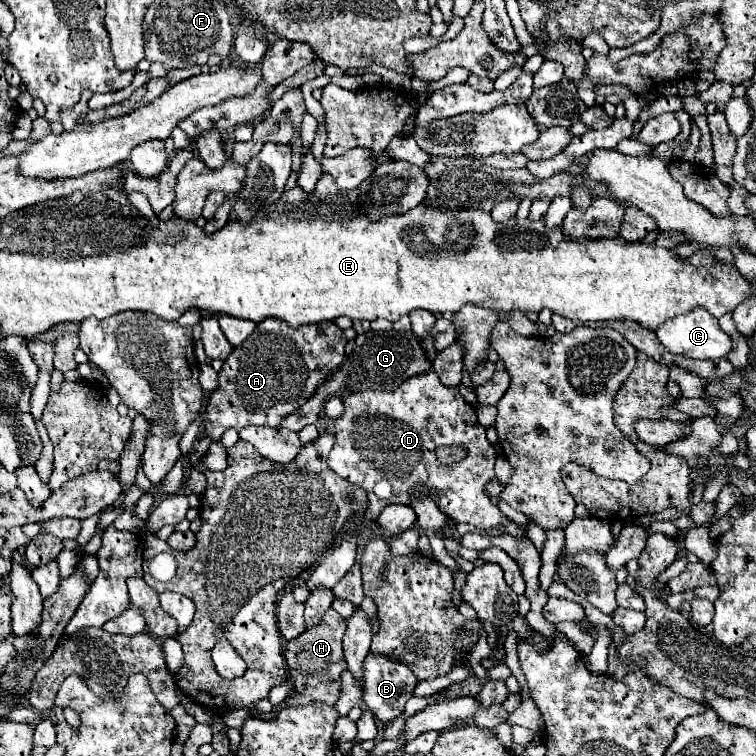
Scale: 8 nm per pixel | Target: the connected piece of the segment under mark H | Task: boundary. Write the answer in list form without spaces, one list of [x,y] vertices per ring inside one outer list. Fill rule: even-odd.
[[[328,610],[320,624],[306,628],[298,638],[288,640],[284,646],[284,658],[288,666],[288,678],[292,678],[296,696],[286,704],[308,704],[308,702],[326,702],[336,704],[340,696],[340,674],[346,670],[344,654],[342,654],[342,636],[346,630],[346,620],[336,614],[336,610]]]

